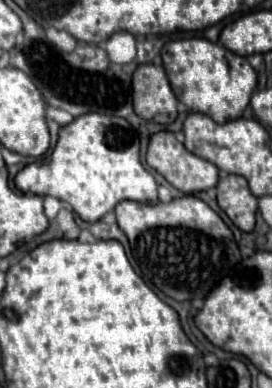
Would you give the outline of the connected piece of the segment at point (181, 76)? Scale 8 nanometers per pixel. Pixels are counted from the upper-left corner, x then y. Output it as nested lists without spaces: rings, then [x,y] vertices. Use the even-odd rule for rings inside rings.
[[[204,38],[166,42],[162,48],[162,62],[176,98],[192,112],[206,114],[218,124],[240,118],[250,102],[252,90],[256,88],[256,72],[244,56],[238,56]]]

